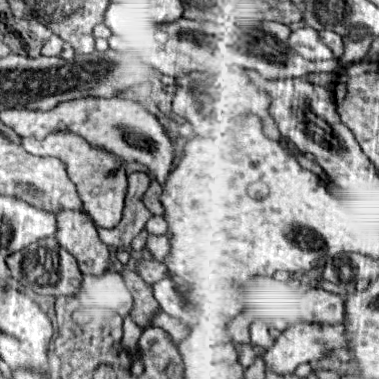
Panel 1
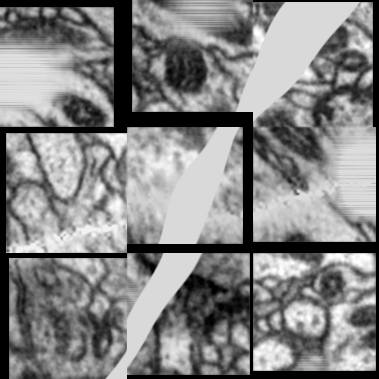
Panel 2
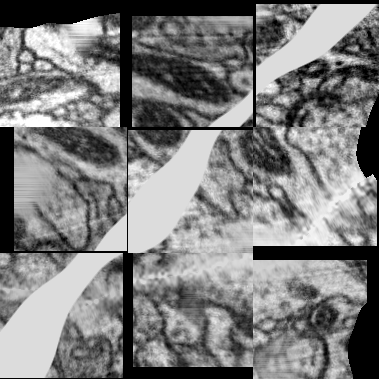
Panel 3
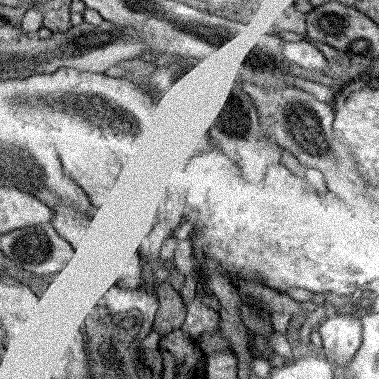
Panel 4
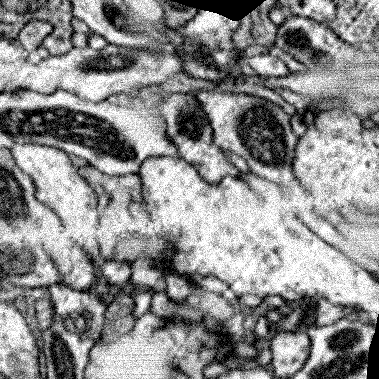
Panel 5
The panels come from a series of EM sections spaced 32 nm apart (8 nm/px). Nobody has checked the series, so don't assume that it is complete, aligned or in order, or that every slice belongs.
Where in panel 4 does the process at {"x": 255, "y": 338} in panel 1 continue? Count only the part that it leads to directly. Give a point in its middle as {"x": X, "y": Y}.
{"x": 279, "y": 344}

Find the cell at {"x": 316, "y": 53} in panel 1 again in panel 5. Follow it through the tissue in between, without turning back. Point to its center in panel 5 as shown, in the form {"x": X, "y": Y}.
{"x": 264, "y": 66}

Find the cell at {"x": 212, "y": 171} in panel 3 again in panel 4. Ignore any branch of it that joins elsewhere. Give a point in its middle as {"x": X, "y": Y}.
{"x": 235, "y": 121}

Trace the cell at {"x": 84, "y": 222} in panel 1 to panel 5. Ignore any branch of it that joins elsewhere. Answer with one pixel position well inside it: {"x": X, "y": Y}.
{"x": 76, "y": 270}

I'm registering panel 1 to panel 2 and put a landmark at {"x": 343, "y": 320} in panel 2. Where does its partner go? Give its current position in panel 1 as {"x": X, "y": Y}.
{"x": 358, "y": 308}

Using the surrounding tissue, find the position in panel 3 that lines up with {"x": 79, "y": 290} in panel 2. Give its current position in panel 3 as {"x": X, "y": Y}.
{"x": 103, "y": 352}

